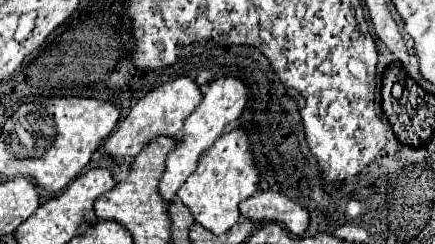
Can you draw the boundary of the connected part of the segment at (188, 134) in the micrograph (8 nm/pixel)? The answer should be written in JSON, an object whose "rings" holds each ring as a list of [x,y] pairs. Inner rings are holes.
{"rings":[[[221,77],[217,81],[213,81],[205,91],[203,91],[203,99],[201,103],[193,109],[193,113],[187,117],[187,121],[183,123],[183,131],[175,137],[175,149],[167,155],[165,161],[165,173],[159,181],[159,193],[161,197],[171,203],[177,189],[183,185],[183,181],[189,177],[189,173],[195,171],[201,153],[211,147],[219,135],[223,133],[223,127],[233,123],[235,119],[239,119],[239,115],[243,113],[243,107],[247,103],[247,89],[245,85],[235,79],[235,77]]]}

